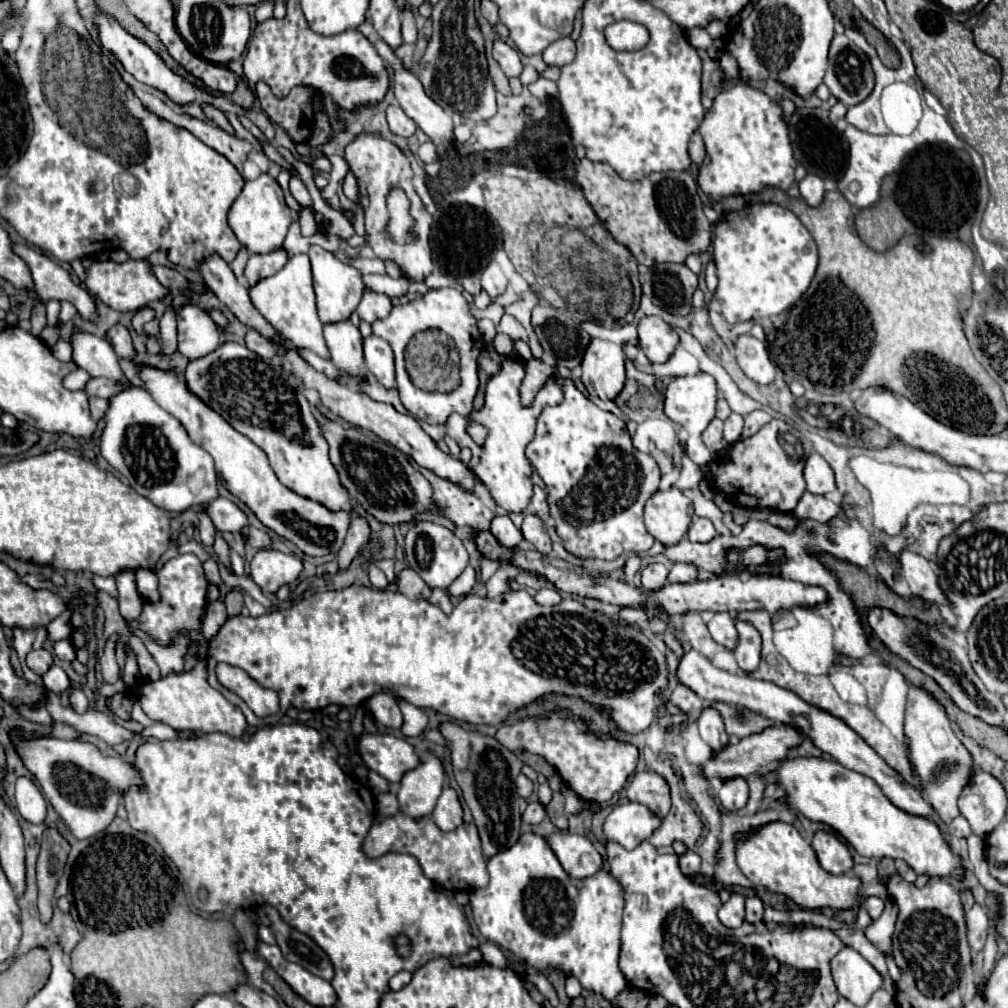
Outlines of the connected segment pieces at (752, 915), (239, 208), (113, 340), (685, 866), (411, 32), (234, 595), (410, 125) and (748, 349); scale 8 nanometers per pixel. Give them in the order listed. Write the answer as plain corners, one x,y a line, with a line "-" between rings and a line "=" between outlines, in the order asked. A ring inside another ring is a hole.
759,897
747,899
747,915
745,915
745,919
749,923
755,923
755,921
763,919
763,903
761,903
=
263,173
255,181
245,181
243,191
239,193
239,197
233,201
233,205
229,209
227,221
229,221
229,227
233,229
235,237
239,239
239,243
249,253
273,253
283,247
287,229
289,229
293,217
291,217
291,209
285,203
279,183
273,177
269,177
267,173
=
119,323
113,325
113,327
107,331
107,339
109,339
109,343
113,345
117,357
123,357
123,359
127,359
127,361
133,361
133,359
135,359
133,341
131,341
131,335
129,335
127,327
123,327
123,325
119,325
=
687,851
685,855
681,855
679,863
681,863
681,871
685,875
697,875
701,871
701,857
693,851
=
409,7
401,15
401,33
403,33
403,41
405,43
415,43
415,39
417,39
417,27
415,27
415,17
409,11
=
237,589
231,591
231,593
227,593
225,605
227,605
227,615
229,615
229,617
239,615
241,609
243,609
243,595
241,595
=
389,105
387,107
387,121
389,121
389,129
395,133
395,135
401,135
401,137
411,137
417,129
417,125
405,115
405,111
399,107
399,105
=
741,335
735,341
735,351
737,351
737,363
749,379
753,379
759,385
769,385
775,381
777,367
769,359
765,343
757,341
751,335

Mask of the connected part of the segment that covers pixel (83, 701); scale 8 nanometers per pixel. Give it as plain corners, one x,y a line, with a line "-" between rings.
73,689
69,699
71,699
71,707
73,707
77,713
83,713
83,711
87,711
87,707
89,707
89,701
87,701
87,695
85,695
81,689

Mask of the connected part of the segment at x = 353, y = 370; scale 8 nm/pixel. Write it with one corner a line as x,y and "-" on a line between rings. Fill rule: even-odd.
351,321
325,325
325,341
331,351
331,361
343,373
367,381
361,333
357,331
357,327

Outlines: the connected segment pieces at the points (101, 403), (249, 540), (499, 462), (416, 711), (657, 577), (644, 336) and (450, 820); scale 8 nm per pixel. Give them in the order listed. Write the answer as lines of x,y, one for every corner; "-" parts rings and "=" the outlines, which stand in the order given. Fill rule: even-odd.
91,397
89,403
91,403
91,417
95,421
99,421
105,415
105,411
107,411
107,403
109,401
107,399
99,399
99,397
=
245,525
245,527
241,529
241,537
243,537
245,545
251,545
251,547
255,547
255,549
265,549
265,547
269,547
269,543
271,543
269,535
267,535
265,531
261,531
261,529
255,529
253,525
=
505,359
501,363
501,371
497,375
493,375
487,383
487,391
485,391
485,405
479,411
473,411
469,415
471,421
483,425
489,433
485,437
483,445
477,445
466,431
468,421
465,417
458,413
453,413
445,427
447,427
447,435
455,440
459,447
467,447
471,449
473,457
467,463
467,467
473,471
475,479
489,491
489,495
495,499
497,505
501,505
503,509
507,509
509,513
523,513
531,501
533,495
533,485
531,485
531,463
525,457
525,445
533,441
535,435
535,423
541,415
541,411
547,405
557,405
563,399
563,391
557,383
549,381
535,397
531,407
523,407
519,401
519,385
521,379
525,375
525,367
519,361
513,359
=
403,699
399,701
399,707
401,707
401,713
403,713
403,727
401,727
403,735
407,735
407,737
421,735
425,731
425,727
427,727
425,709
415,707
415,705
411,705
411,703
403,701
=
651,563
647,565
641,575
643,575
643,589
645,591
659,591
667,583
667,567
663,563
=
645,315
637,323
637,331
639,345
643,347
651,363
665,363
679,343
679,335
675,333
675,329
669,327
659,315
=
451,787
443,789
431,817
437,823
437,827
441,827
441,831
453,831
463,823
463,809
455,789

